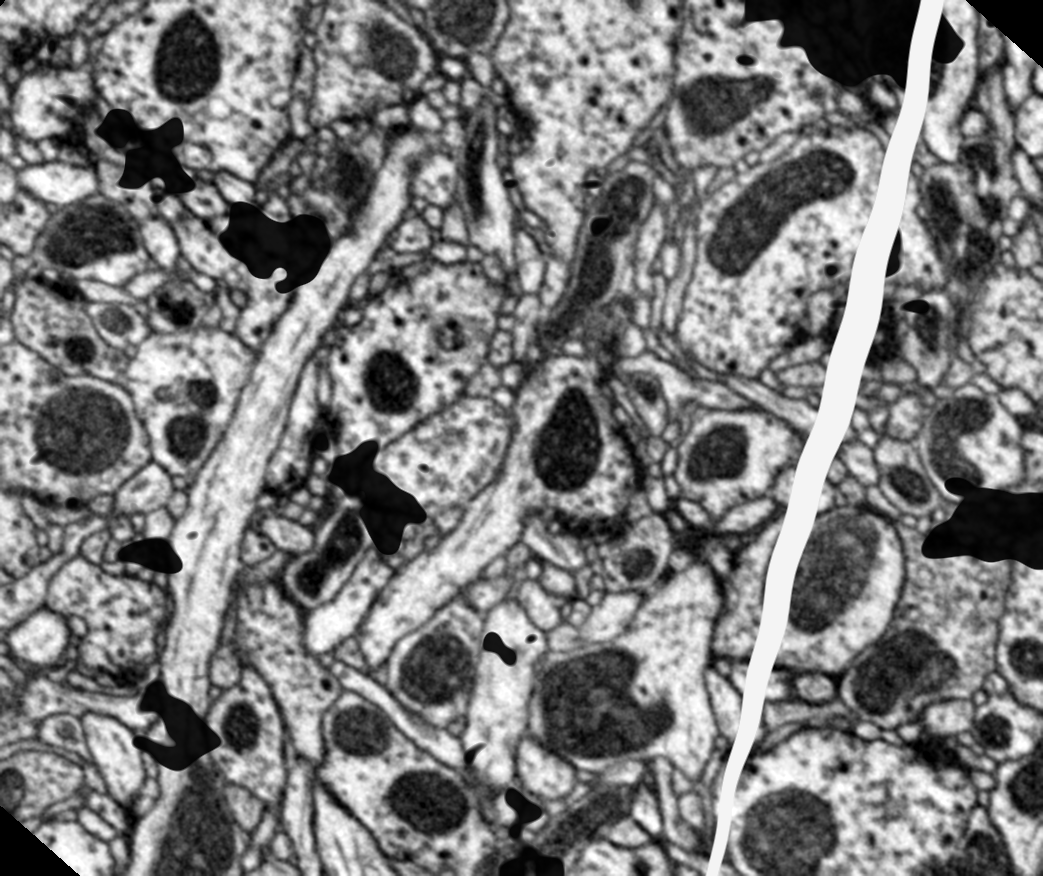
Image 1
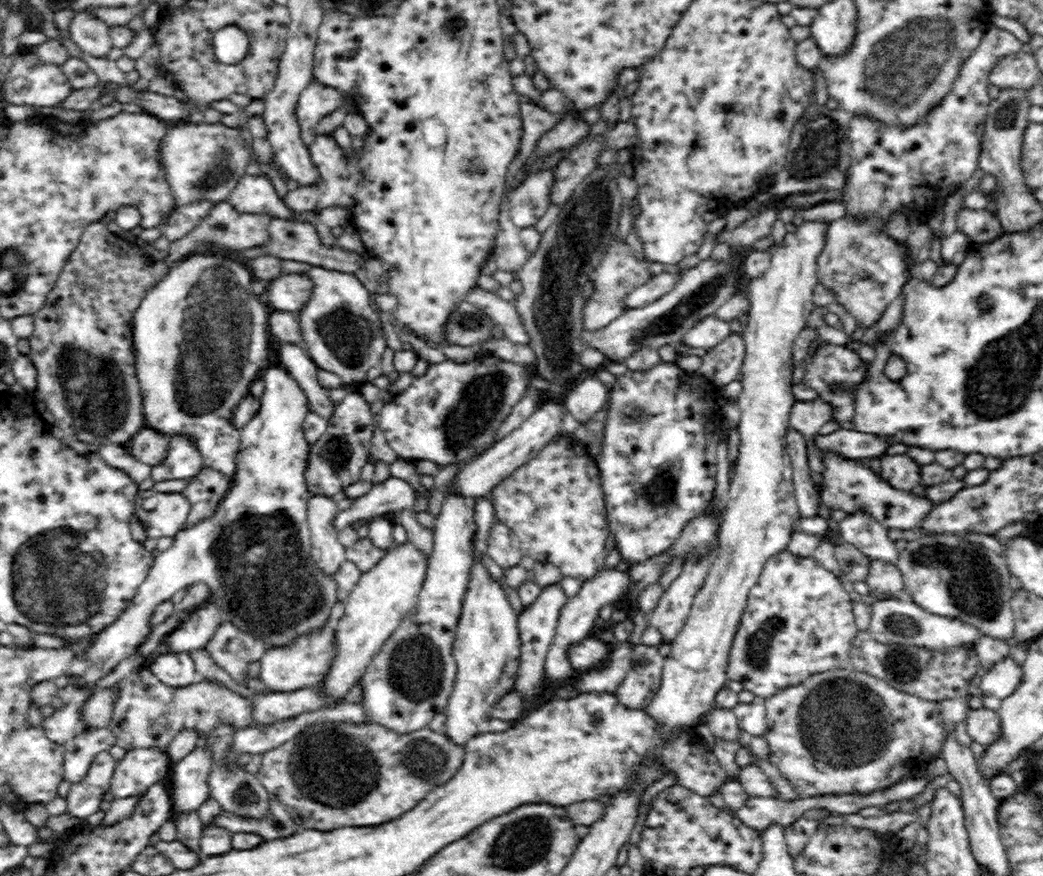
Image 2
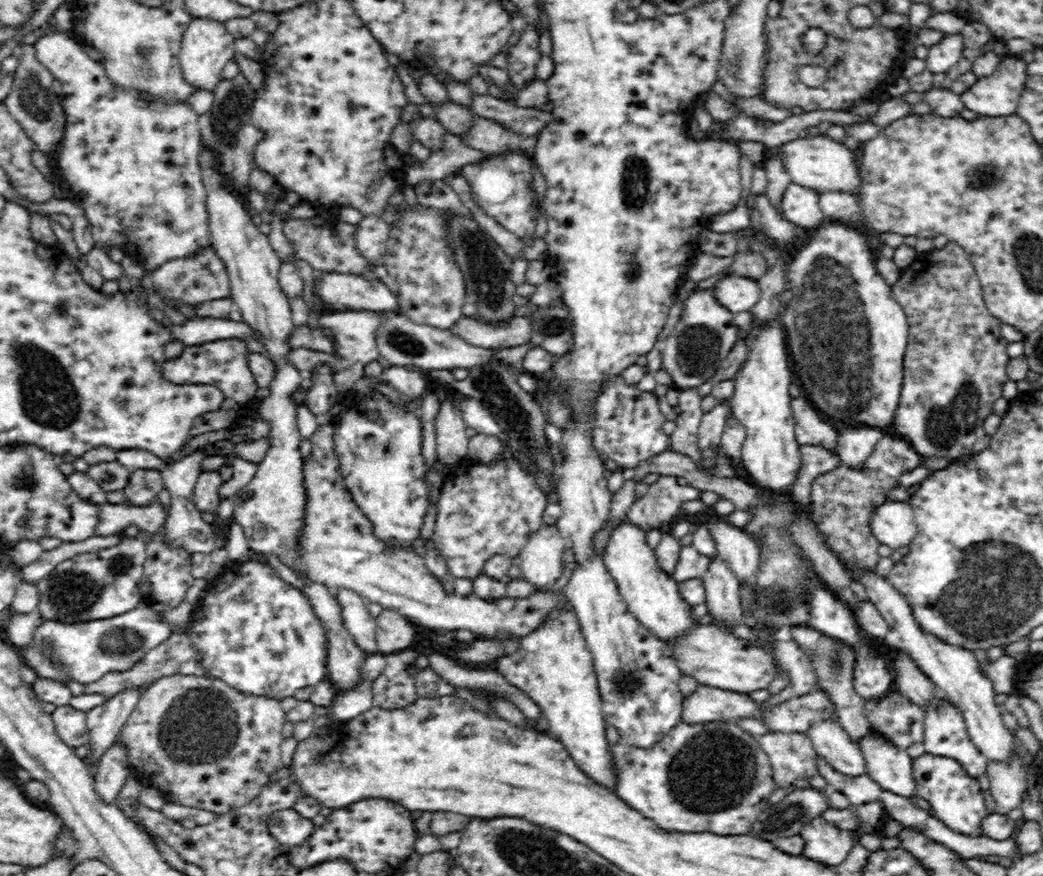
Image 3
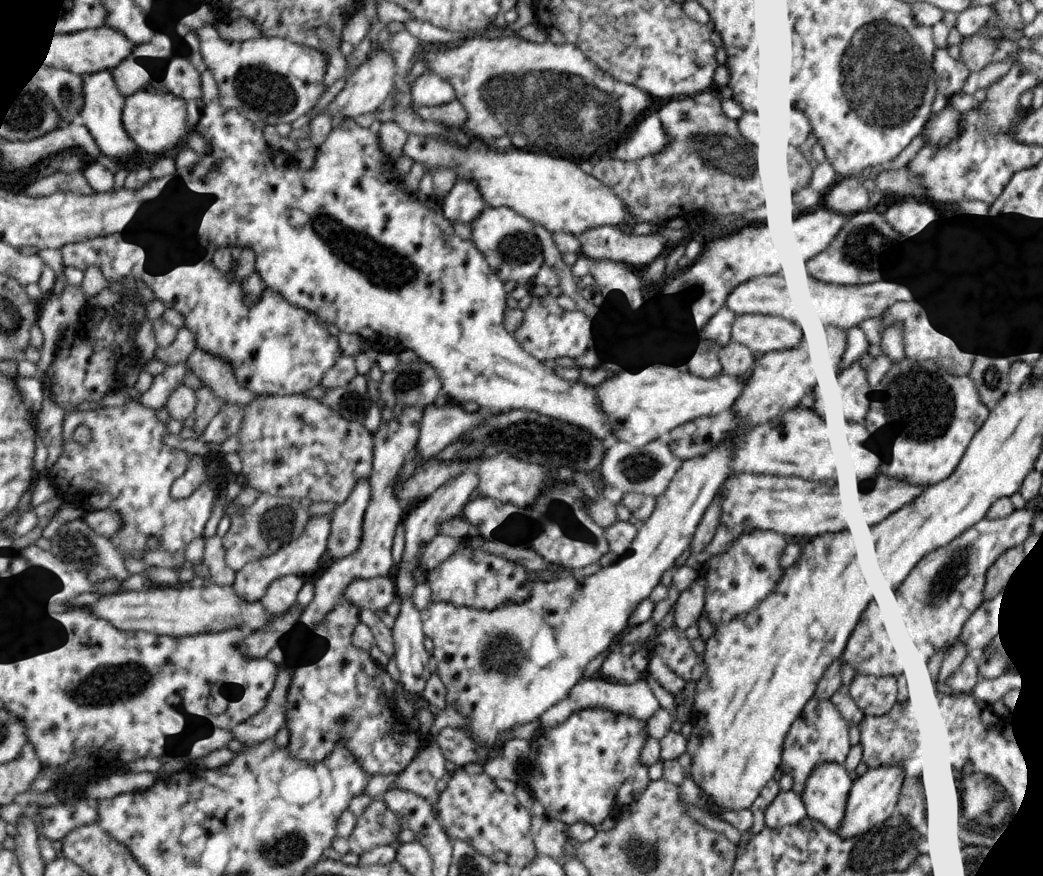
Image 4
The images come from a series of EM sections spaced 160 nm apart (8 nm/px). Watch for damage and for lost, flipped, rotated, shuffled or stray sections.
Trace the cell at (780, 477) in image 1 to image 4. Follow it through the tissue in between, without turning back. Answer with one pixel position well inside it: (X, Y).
(463, 202)

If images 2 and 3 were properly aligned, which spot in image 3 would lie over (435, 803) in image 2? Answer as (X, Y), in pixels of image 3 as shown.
(607, 803)

